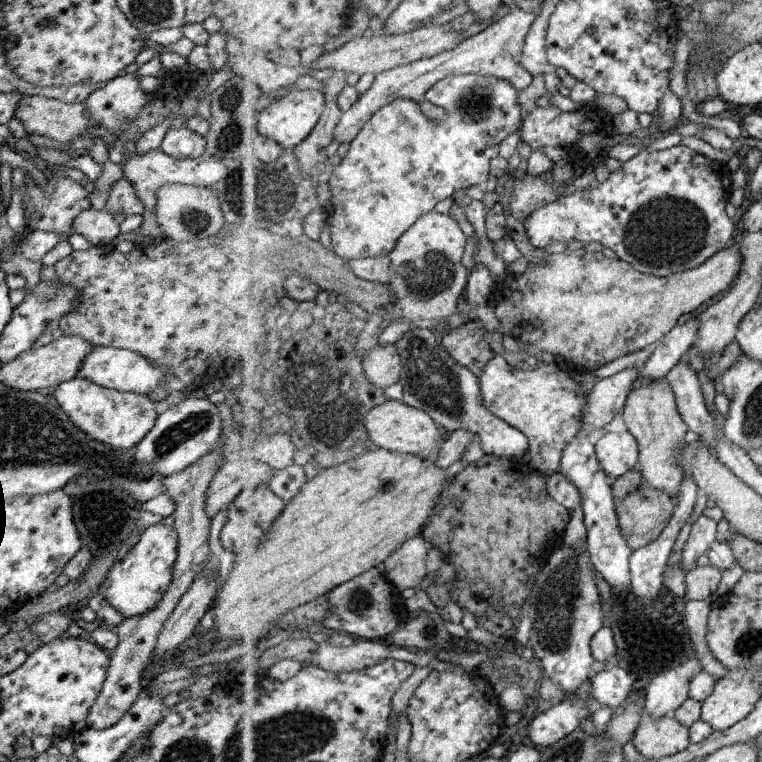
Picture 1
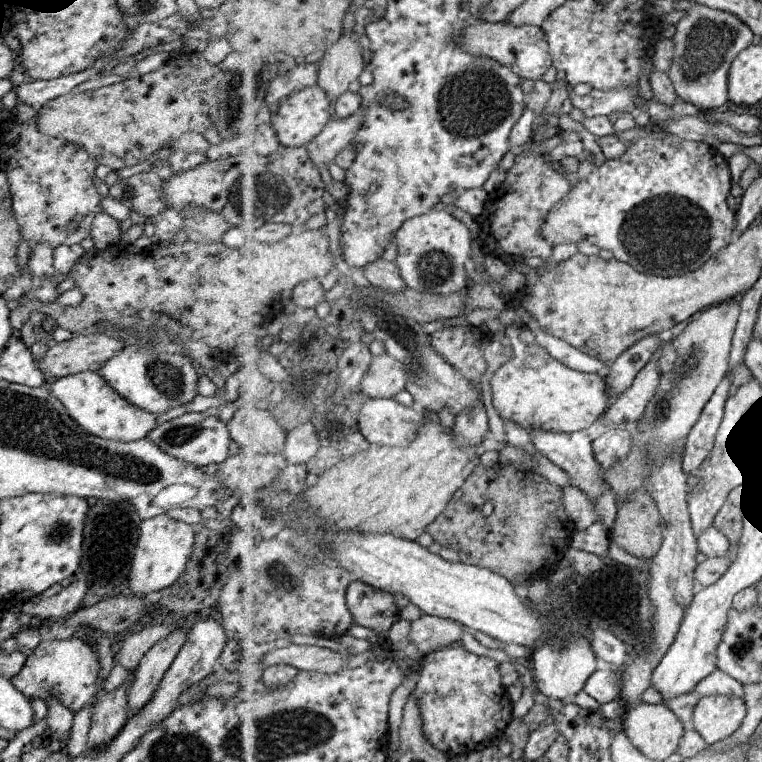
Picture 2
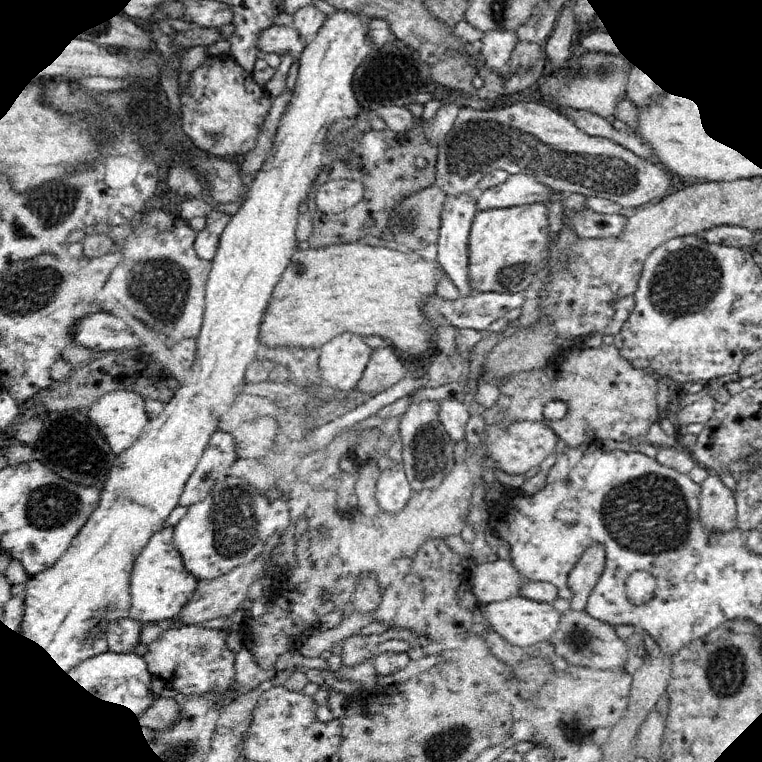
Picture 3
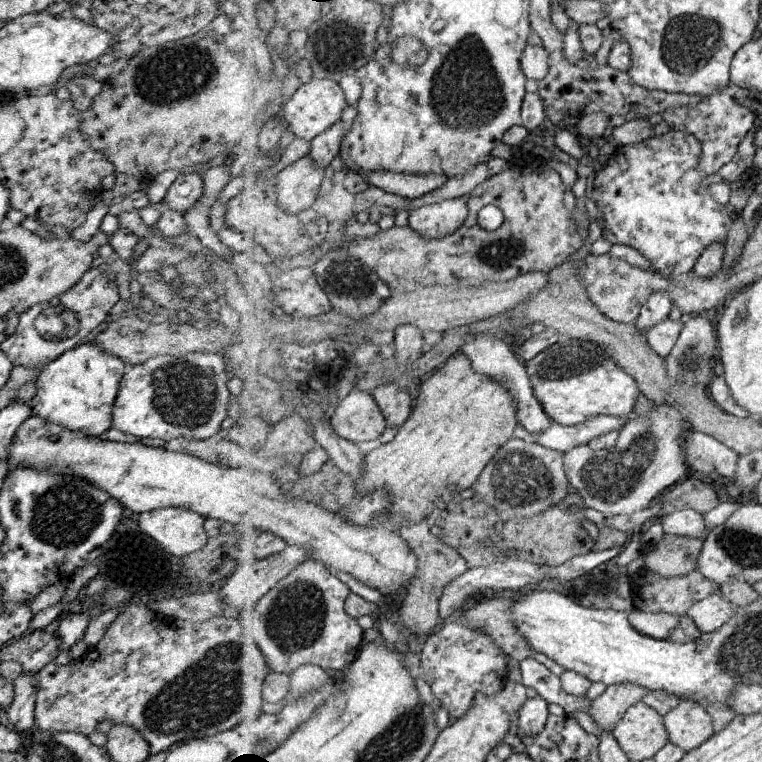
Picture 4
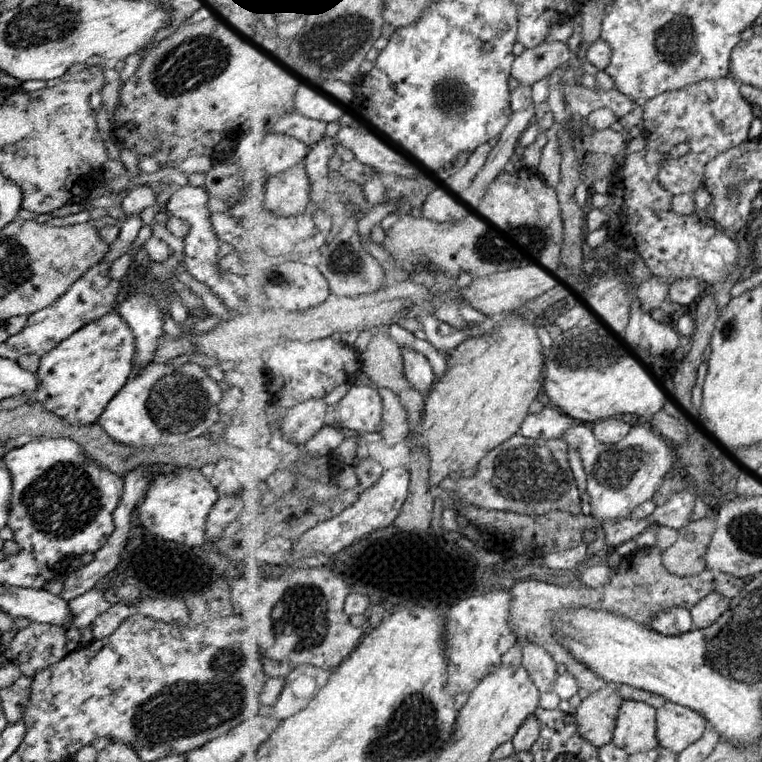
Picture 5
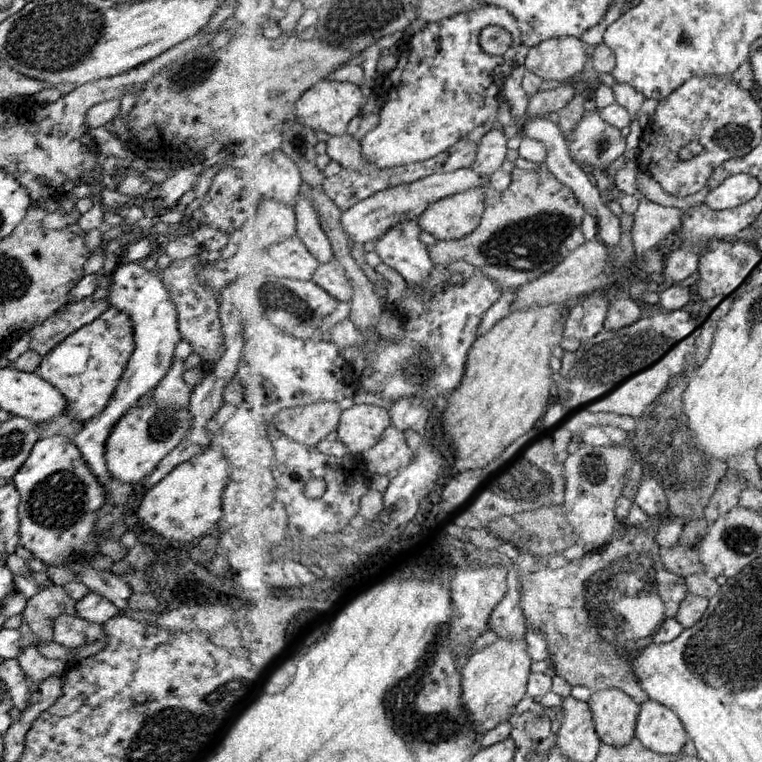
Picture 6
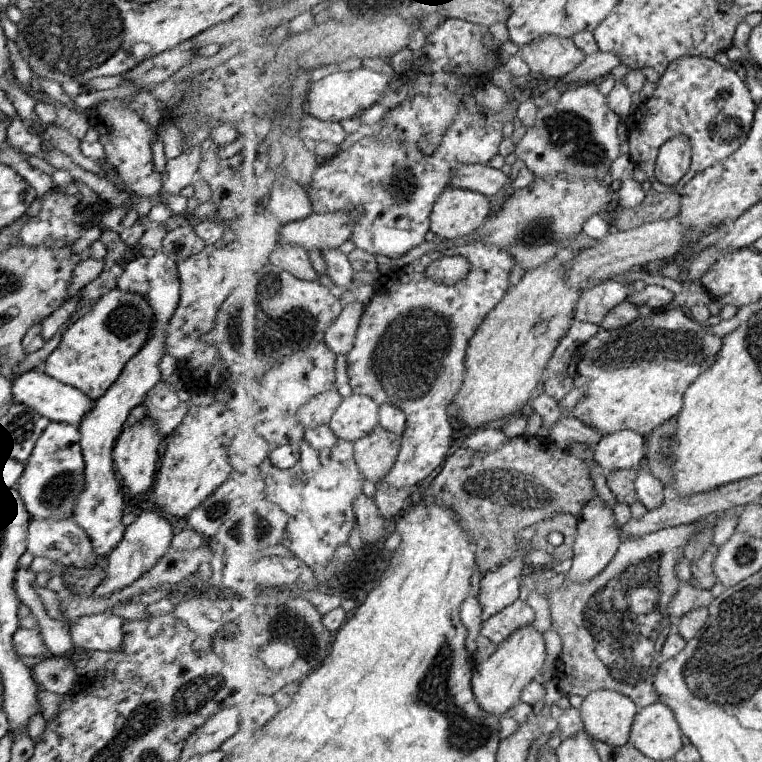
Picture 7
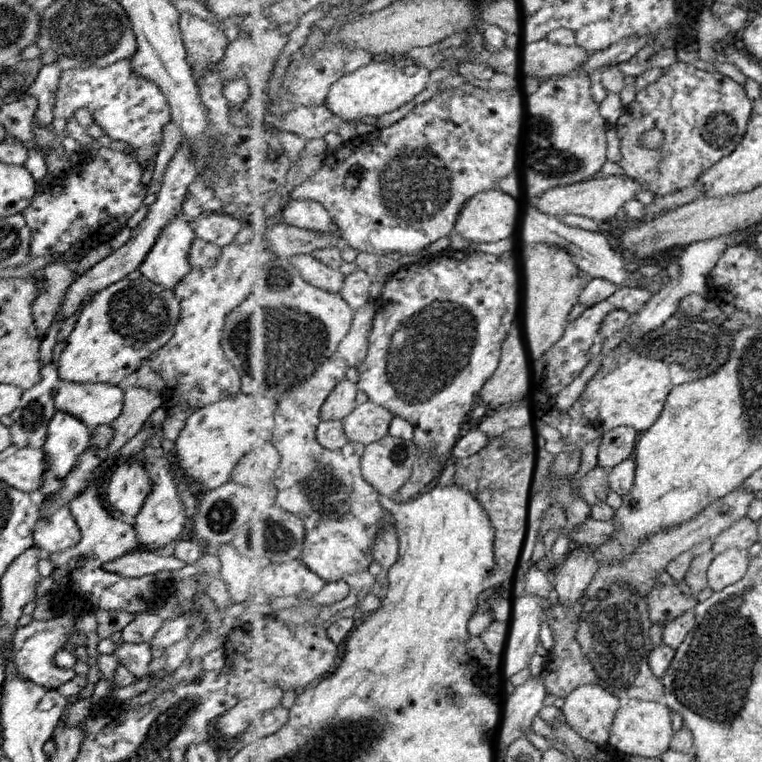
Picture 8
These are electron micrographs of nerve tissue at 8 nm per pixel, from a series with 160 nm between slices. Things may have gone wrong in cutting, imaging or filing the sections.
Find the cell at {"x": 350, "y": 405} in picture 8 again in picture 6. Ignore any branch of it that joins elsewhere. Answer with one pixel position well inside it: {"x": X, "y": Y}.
{"x": 311, "y": 424}

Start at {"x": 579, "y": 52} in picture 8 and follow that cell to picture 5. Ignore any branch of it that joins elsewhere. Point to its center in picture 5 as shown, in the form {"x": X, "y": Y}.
{"x": 534, "y": 65}

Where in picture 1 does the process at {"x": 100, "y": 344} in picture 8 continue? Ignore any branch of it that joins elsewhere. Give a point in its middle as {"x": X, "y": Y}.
{"x": 119, "y": 419}

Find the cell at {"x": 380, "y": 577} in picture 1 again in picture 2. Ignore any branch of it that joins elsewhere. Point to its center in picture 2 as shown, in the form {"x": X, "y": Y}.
{"x": 376, "y": 610}

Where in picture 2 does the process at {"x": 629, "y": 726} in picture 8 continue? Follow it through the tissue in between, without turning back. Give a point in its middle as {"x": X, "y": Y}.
{"x": 715, "y": 718}

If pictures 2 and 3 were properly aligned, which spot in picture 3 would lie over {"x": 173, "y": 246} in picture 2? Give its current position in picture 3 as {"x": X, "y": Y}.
{"x": 330, "y": 624}

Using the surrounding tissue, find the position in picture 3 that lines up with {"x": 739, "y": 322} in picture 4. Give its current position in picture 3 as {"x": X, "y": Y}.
{"x": 673, "y": 168}

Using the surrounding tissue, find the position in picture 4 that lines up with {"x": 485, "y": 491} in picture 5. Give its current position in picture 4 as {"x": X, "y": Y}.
{"x": 479, "y": 498}

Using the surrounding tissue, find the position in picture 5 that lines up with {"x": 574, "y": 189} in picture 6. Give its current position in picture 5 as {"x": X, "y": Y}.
{"x": 562, "y": 192}

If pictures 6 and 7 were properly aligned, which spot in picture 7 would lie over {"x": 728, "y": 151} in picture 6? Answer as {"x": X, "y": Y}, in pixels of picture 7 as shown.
{"x": 718, "y": 141}

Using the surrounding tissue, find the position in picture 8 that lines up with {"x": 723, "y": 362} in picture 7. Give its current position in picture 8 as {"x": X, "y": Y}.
{"x": 714, "y": 362}

